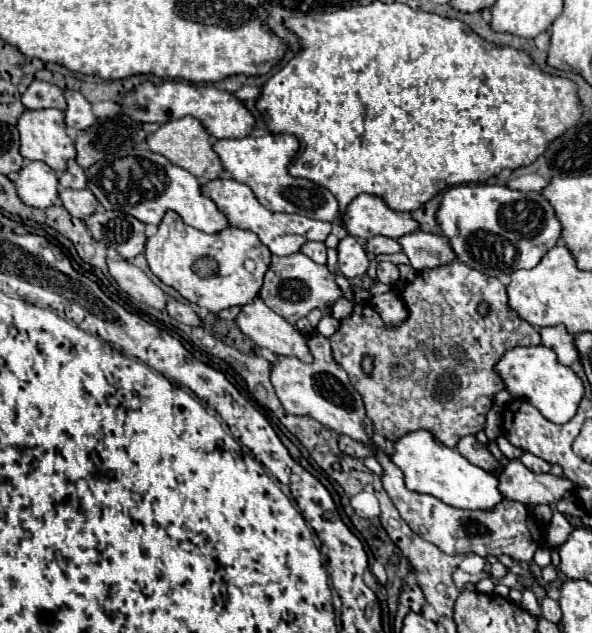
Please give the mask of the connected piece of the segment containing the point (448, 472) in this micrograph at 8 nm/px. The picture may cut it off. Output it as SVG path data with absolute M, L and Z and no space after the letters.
M415 431L395 441L395 453L391 459L403 471L407 489L429 493L451 507L493 511L505 499L499 491L499 479L495 475L469 463L457 449L441 445L441 441L437 441L429 431Z

